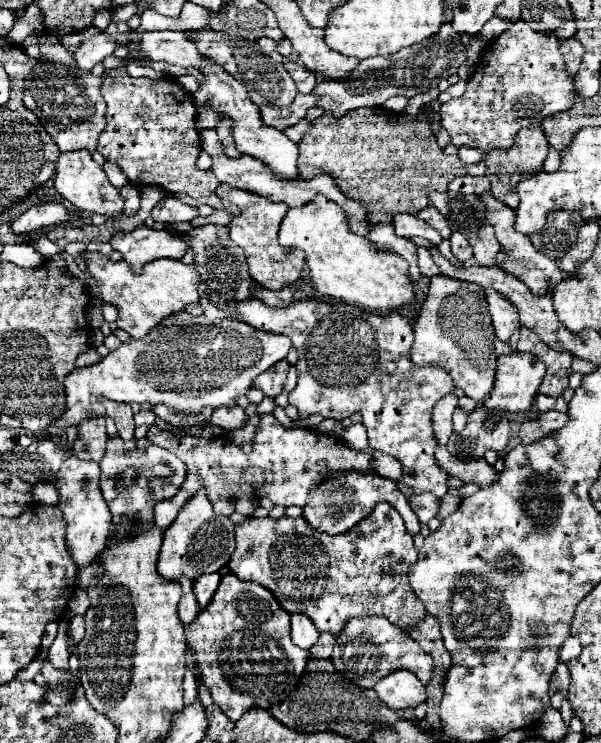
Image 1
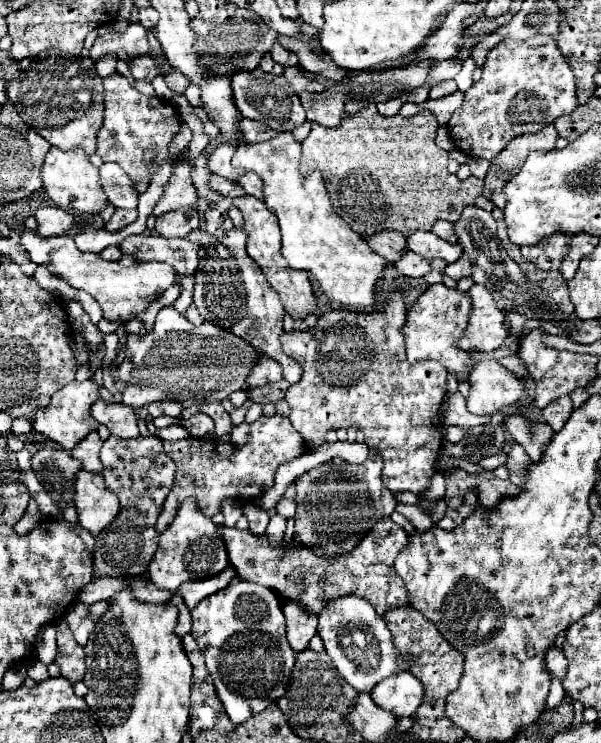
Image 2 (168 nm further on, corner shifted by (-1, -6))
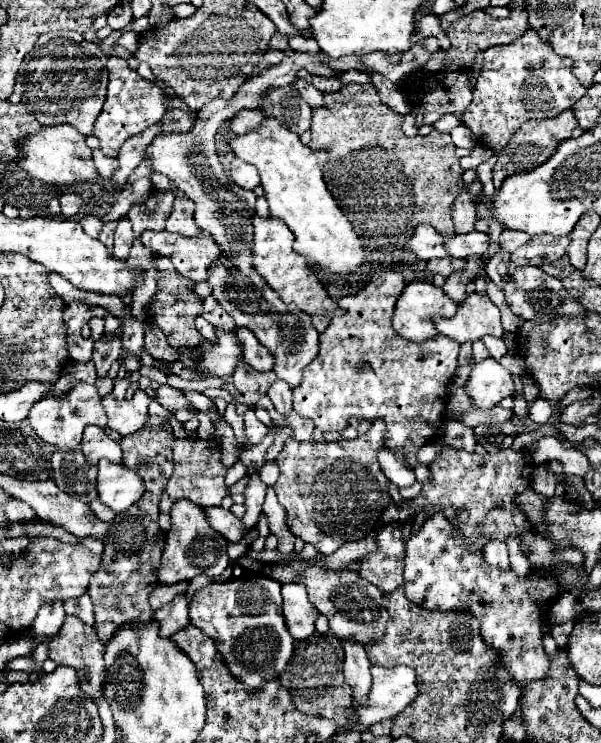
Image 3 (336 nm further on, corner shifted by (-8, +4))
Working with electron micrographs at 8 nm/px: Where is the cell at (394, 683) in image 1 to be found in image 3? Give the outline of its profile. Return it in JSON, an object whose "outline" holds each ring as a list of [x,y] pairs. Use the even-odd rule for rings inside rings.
{"outline":[[[372,666],[372,688],[368,692],[368,704],[360,706],[352,698],[354,718],[362,726],[372,726],[386,718],[396,718],[418,694],[416,674],[408,666],[384,668]]]}

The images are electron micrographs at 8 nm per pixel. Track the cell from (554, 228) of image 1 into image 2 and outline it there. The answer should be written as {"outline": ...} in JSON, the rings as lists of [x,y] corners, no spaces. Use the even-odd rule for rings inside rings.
{"outline":[[[555,232],[553,236],[543,238],[539,244],[523,246],[521,254],[541,270],[559,270],[563,258],[569,254],[569,246],[571,236],[565,232]]]}

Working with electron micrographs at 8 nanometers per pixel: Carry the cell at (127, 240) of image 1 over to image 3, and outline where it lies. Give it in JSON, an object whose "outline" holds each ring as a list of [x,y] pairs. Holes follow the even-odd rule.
{"outline":[[[146,230],[140,240],[152,252],[170,258],[176,272],[194,282],[206,280],[208,270],[218,264],[218,258],[222,254],[212,236],[204,232],[200,232],[194,238],[184,238],[180,234],[170,234],[166,230]]]}

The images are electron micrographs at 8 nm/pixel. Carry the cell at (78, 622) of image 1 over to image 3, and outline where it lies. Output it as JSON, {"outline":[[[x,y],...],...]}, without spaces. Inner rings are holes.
{"outline":[[[88,596],[66,600],[64,610],[66,610],[66,614],[78,616],[88,626],[92,626],[92,622],[94,622],[94,608],[92,608],[92,600]]]}

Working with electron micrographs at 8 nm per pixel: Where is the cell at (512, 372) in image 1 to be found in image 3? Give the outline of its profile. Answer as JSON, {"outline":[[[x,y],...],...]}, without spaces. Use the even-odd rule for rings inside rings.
{"outline":[[[494,358],[476,362],[472,374],[466,382],[466,392],[474,406],[494,408],[502,398],[514,394],[512,376],[502,364]]]}

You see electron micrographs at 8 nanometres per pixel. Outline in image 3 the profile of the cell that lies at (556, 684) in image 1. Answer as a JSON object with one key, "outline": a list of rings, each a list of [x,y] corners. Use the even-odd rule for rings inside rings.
{"outline":[[[568,620],[568,622],[564,622],[564,624],[554,624],[554,626],[552,626],[552,638],[558,642],[560,648],[566,646],[568,636],[570,636],[570,632],[572,632],[572,626],[574,626],[574,620]]]}

